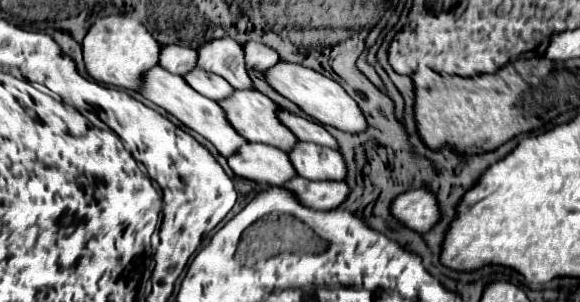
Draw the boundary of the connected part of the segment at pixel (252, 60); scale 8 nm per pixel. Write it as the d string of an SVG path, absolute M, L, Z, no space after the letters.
M246 42L242 46L242 50L246 54L246 66L248 66L248 70L262 72L262 70L274 66L280 60L280 56L278 56L276 50L268 48L264 44L258 44L258 42Z

